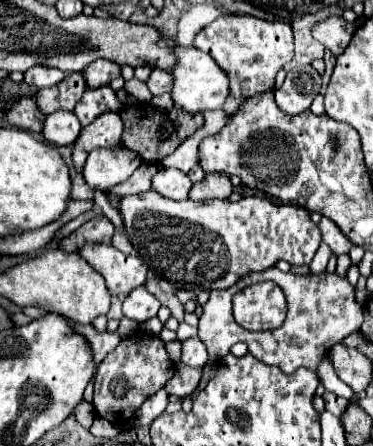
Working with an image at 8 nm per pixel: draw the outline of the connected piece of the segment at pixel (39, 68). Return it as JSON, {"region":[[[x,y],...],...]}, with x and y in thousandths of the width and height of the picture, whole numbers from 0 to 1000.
{"region":[[[94,146],[94,150],[72,155],[62,168],[67,168],[62,182],[67,182],[72,191],[94,191],[94,195],[105,195],[105,200],[115,200],[115,195],[142,195],[142,191],[153,191],[158,182],[169,182],[169,173],[174,173],[169,159],[158,159],[158,155],[147,155],[147,150],[131,150],[131,146]]]}

